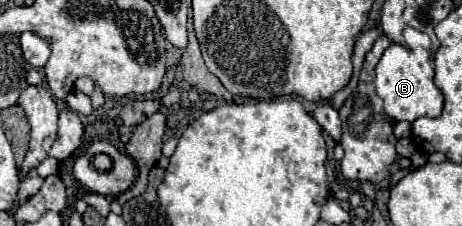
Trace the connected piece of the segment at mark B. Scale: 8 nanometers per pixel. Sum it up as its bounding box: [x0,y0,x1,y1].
[375,28,443,122]

